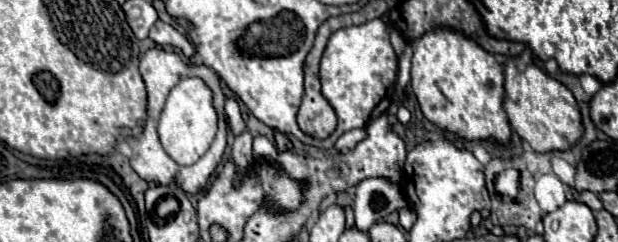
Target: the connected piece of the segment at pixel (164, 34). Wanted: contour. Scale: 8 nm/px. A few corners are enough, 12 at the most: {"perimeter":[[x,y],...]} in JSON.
{"perimeter":[[163,21],[151,27],[157,45],[181,49],[185,59],[195,55],[193,45]]}

